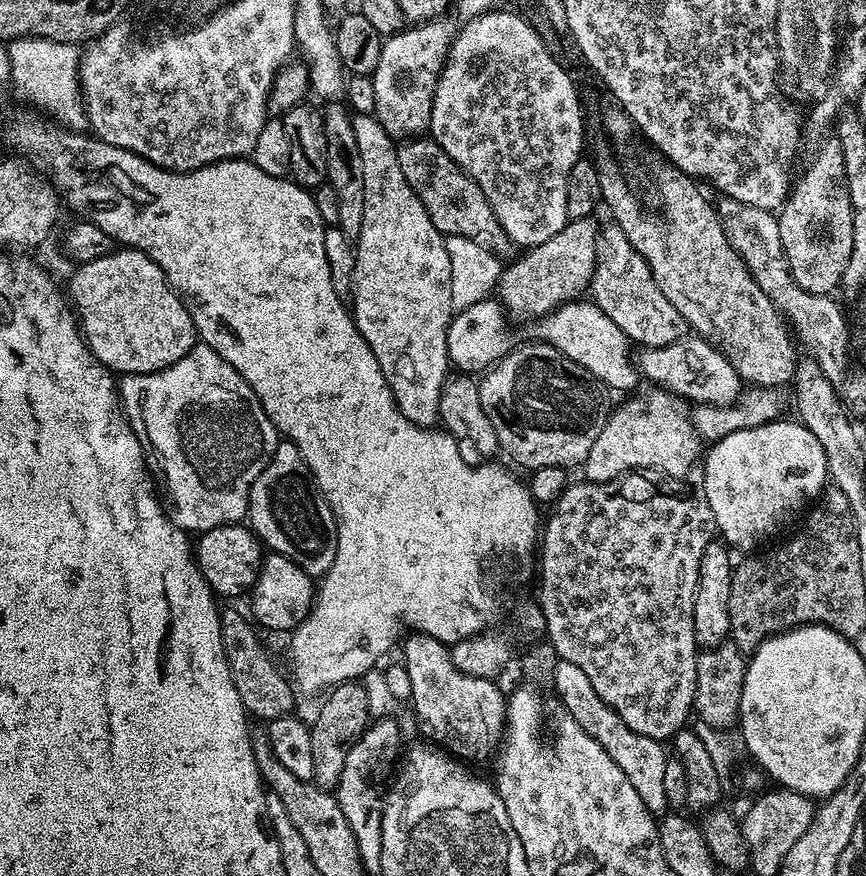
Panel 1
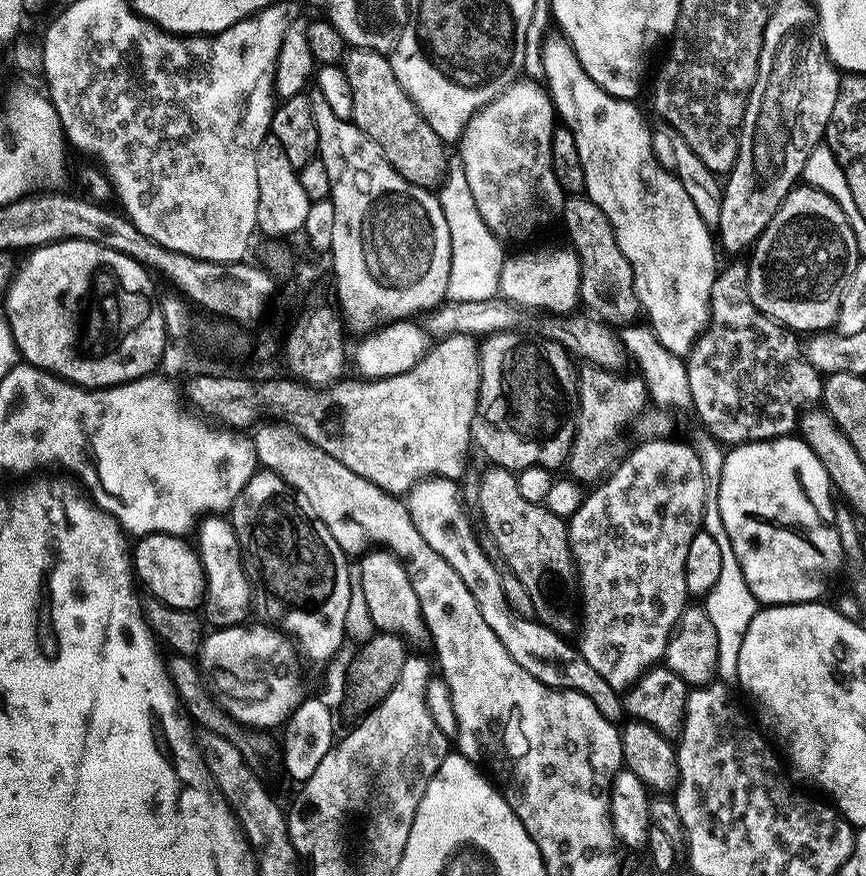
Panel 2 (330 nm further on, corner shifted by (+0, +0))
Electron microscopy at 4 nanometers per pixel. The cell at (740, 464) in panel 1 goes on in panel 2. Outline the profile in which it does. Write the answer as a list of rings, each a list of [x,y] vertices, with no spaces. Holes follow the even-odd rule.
[[[791,434],[778,437],[775,440],[750,441],[746,444],[738,444],[727,449],[720,475],[718,486],[718,510],[722,514],[722,526],[726,526],[726,538],[730,538],[730,546],[734,550],[734,558],[738,558],[738,566],[742,566],[742,578],[746,578],[746,586],[750,586],[750,594],[761,605],[771,606],[773,604],[810,604],[821,599],[820,596],[828,588],[828,583],[840,572],[840,567],[845,567],[846,561],[842,542],[838,538],[836,529],[836,508],[832,504],[834,487],[830,477],[827,476],[822,462],[815,456],[813,449],[805,447],[804,456],[800,456],[802,440],[799,435]]]

